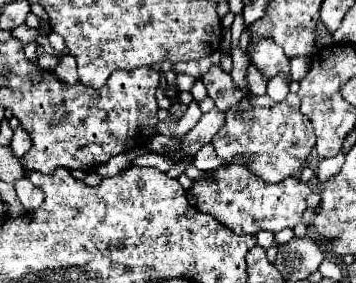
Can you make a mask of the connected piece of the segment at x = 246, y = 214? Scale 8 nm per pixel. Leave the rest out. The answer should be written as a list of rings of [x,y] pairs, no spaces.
[[[235,161],[235,165],[207,173],[207,179],[195,181],[191,189],[191,195],[197,199],[199,211],[213,215],[219,223],[223,223],[237,235],[255,235],[257,231],[277,233],[285,227],[293,229],[303,217],[309,193],[311,187],[295,177],[287,177],[275,185],[259,181],[247,169],[247,165],[239,165],[239,161]]]

